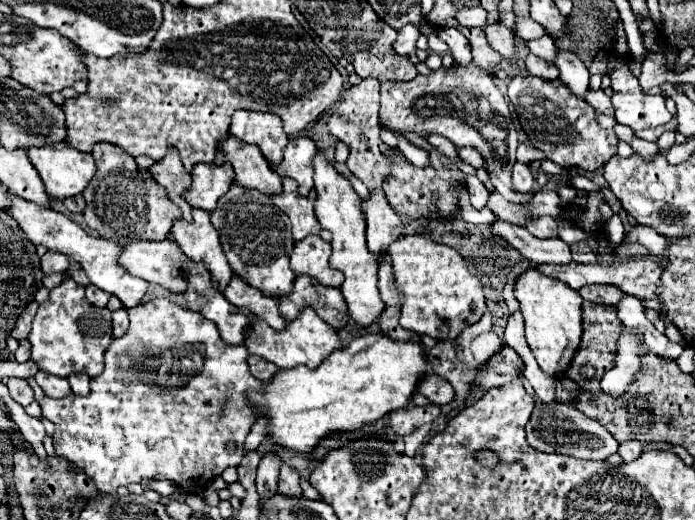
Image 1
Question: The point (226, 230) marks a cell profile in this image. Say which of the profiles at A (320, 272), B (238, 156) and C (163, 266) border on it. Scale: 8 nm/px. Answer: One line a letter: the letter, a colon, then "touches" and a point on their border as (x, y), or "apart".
A: touches (289, 260)
B: touches (251, 188)
C: apart

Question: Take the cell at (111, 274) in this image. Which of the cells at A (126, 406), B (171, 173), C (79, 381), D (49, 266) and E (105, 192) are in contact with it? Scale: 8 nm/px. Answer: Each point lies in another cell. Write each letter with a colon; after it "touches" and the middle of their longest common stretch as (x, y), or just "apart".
A: touches (134, 305)
B: apart
C: apart
D: touches (61, 252)
E: touches (111, 241)

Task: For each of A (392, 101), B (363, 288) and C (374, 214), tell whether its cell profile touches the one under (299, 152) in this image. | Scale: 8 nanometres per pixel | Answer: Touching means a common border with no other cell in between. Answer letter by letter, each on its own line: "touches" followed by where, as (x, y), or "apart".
A: apart
B: touches (312, 167)
C: apart

